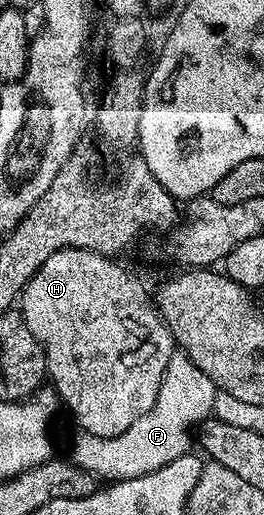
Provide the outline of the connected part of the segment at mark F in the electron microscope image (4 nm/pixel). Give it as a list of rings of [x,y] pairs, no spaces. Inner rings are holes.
[[[176,351],[168,359],[168,367],[152,408],[145,415],[140,415],[140,419],[136,419],[128,431],[116,435],[118,441],[106,437],[106,473],[101,480],[110,483],[136,479],[134,469],[138,469],[138,476],[148,475],[172,463],[172,459],[180,459],[191,452],[190,428],[200,426],[213,414],[214,400],[218,398],[219,392],[212,379],[208,379],[208,375],[204,375],[204,371],[200,371],[200,367],[196,367],[196,363],[192,363],[186,353]],[[110,445],[118,445],[117,453],[113,453],[114,473],[118,473],[115,480],[110,476]]]

